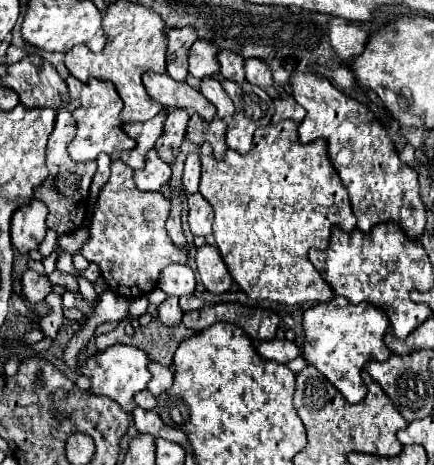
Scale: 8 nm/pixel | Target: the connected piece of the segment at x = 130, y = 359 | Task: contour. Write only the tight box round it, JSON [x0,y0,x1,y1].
[81,343,151,411]

